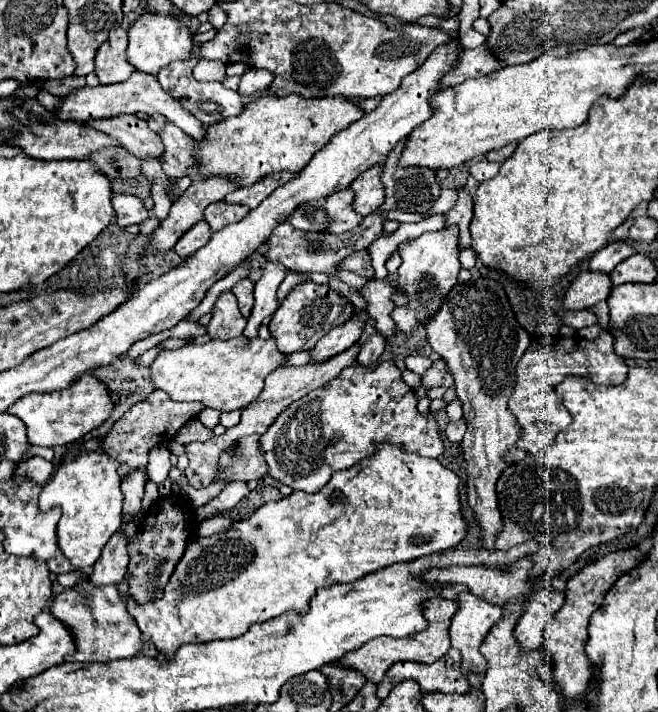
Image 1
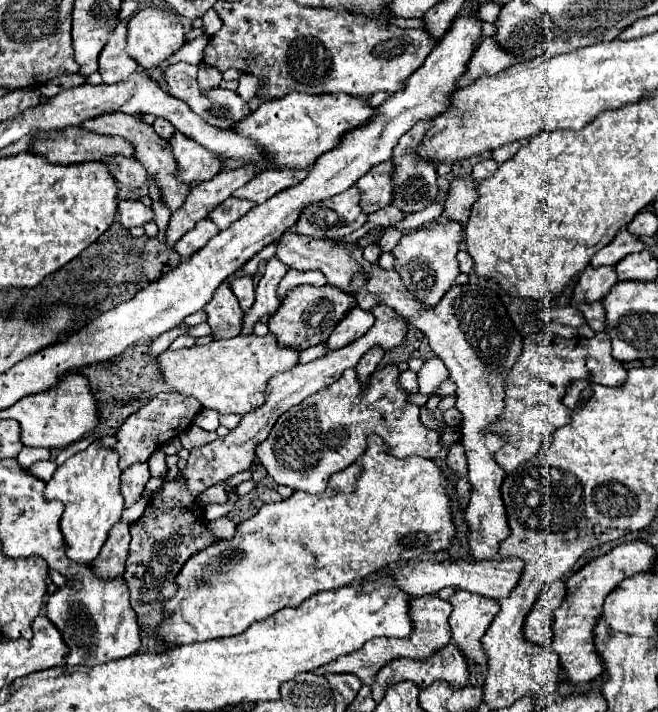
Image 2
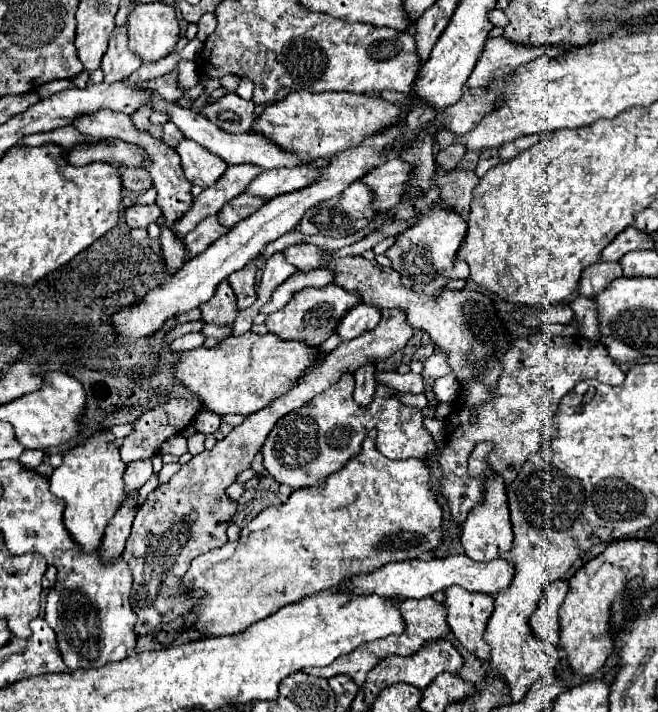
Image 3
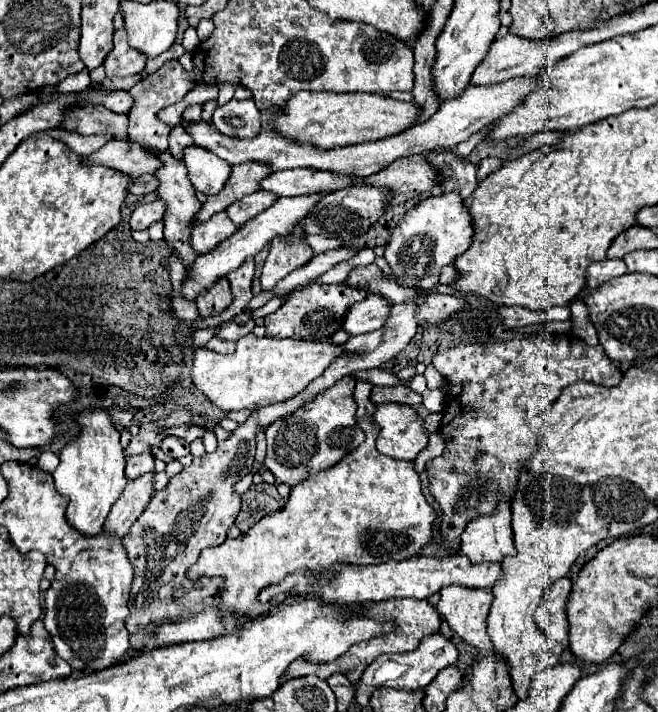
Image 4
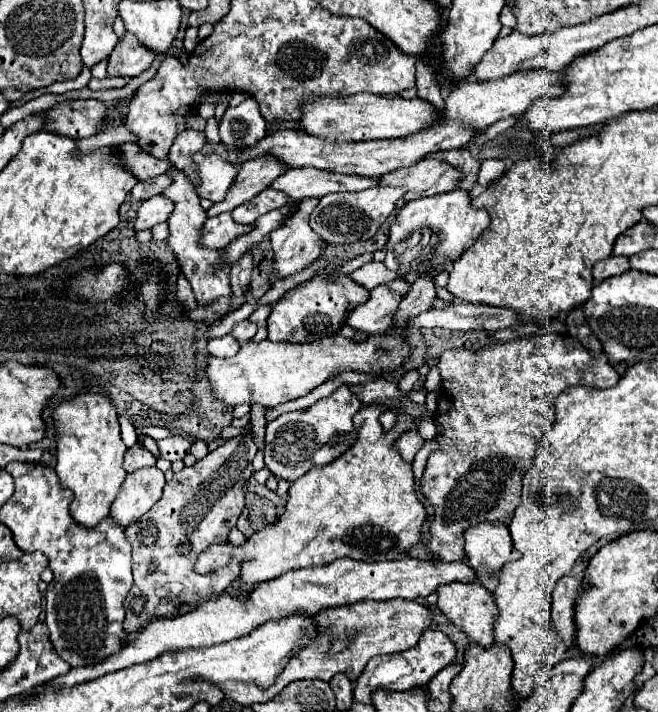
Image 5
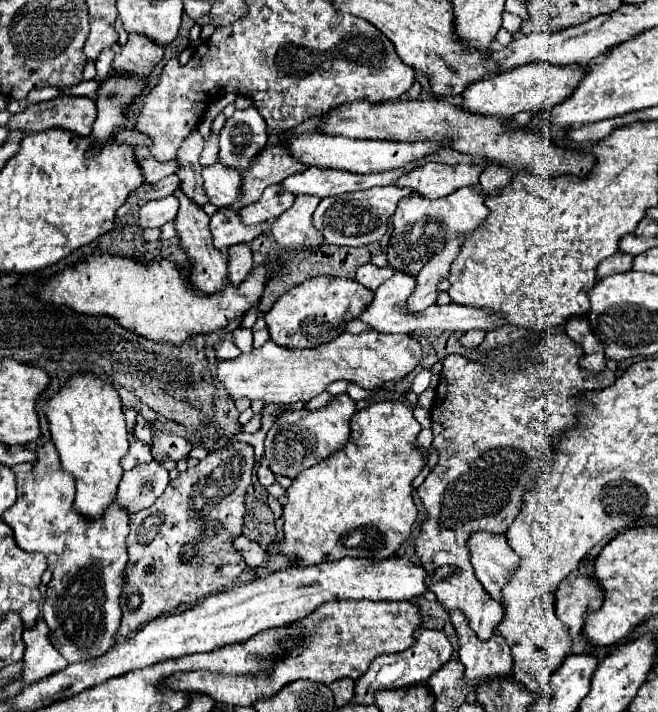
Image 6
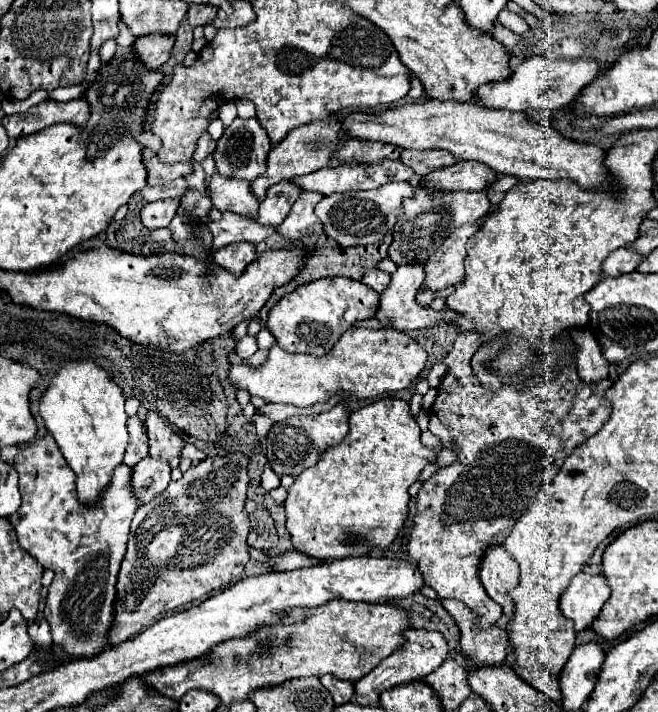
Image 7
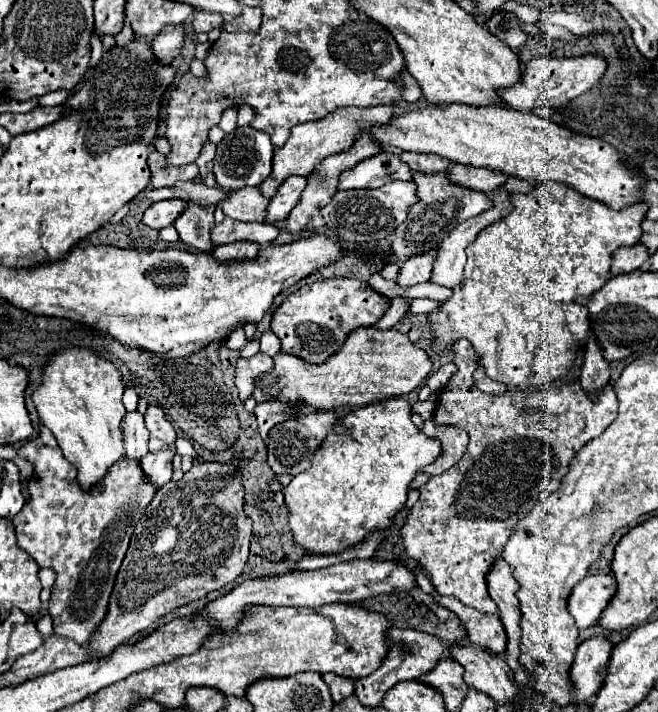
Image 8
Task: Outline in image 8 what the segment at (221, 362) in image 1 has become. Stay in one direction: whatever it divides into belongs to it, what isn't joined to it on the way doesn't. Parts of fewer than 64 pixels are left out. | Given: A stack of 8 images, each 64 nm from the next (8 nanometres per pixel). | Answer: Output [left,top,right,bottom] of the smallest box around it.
[256,326,430,410]

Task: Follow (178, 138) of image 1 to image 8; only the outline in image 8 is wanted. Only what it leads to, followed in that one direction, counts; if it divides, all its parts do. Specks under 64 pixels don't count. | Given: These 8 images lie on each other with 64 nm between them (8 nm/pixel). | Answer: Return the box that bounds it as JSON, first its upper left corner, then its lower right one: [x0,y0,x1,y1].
[220,188,268,222]

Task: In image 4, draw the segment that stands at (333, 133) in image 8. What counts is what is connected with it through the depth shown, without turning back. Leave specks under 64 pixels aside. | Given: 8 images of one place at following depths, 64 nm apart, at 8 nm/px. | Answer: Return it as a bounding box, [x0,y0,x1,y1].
[192,162,272,226]

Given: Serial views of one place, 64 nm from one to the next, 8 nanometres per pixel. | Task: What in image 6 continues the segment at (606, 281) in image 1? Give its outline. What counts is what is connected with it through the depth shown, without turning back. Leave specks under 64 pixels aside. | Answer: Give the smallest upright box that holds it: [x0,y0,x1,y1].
[596,252,632,278]

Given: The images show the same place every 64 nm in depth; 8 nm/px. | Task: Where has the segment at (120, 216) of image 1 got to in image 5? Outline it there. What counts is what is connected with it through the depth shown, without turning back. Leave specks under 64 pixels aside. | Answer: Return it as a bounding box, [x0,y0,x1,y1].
[134,196,174,230]

